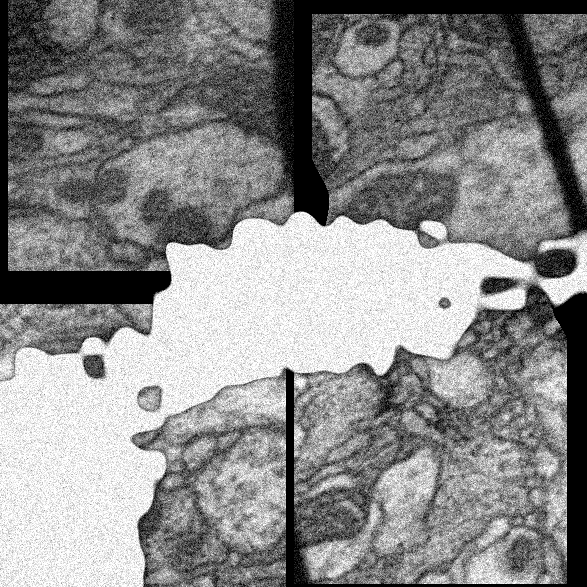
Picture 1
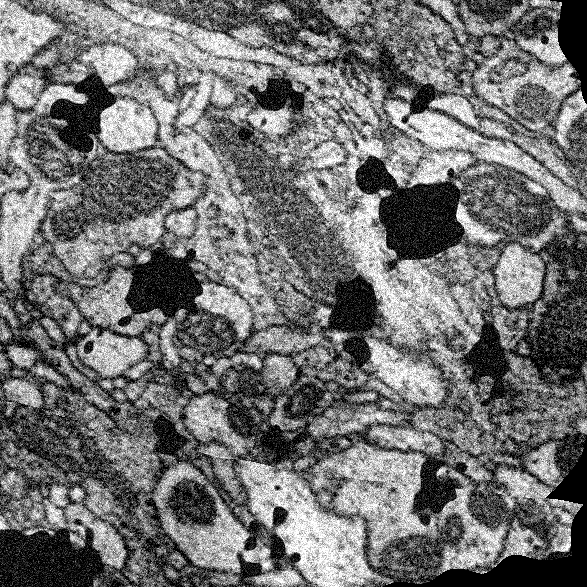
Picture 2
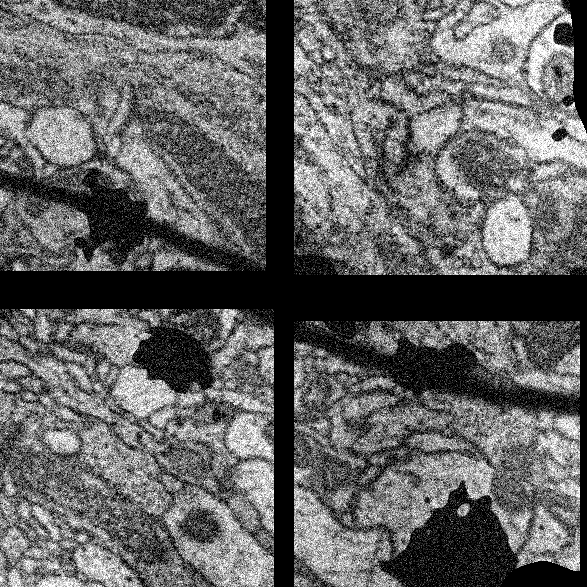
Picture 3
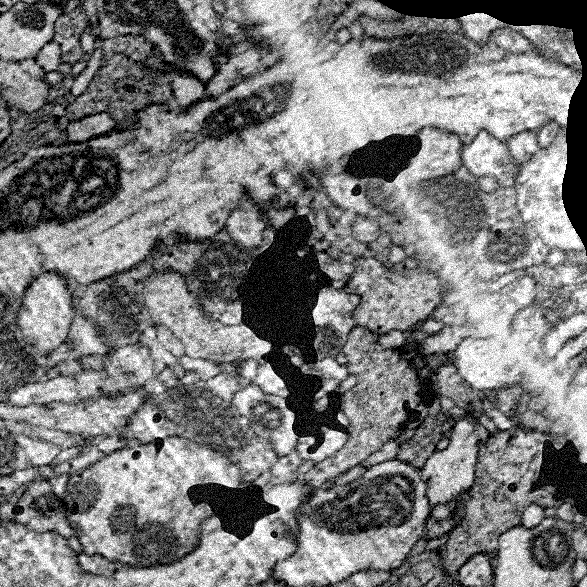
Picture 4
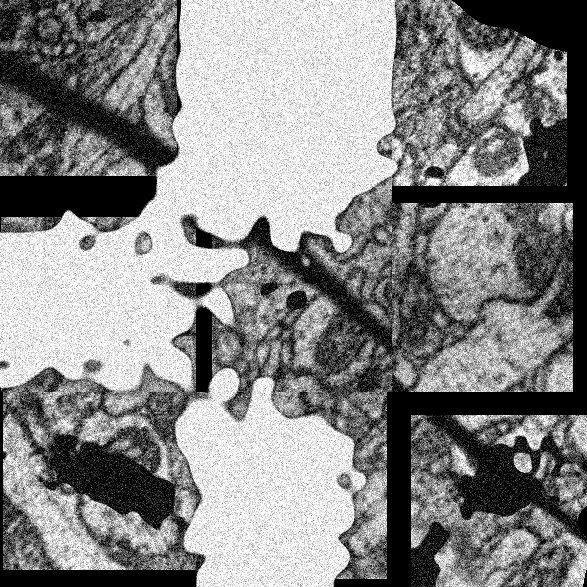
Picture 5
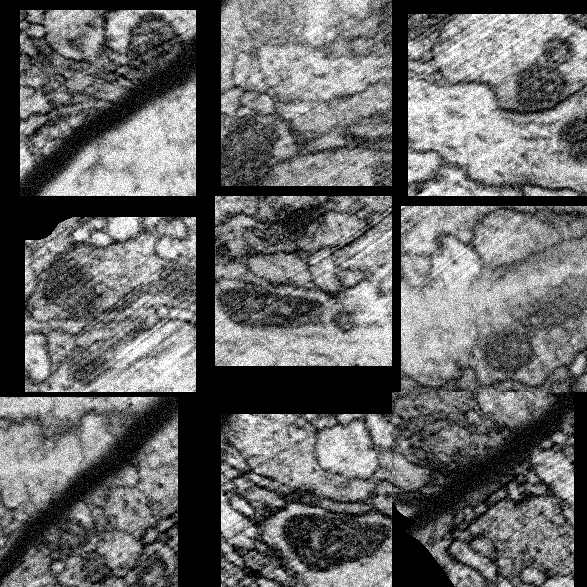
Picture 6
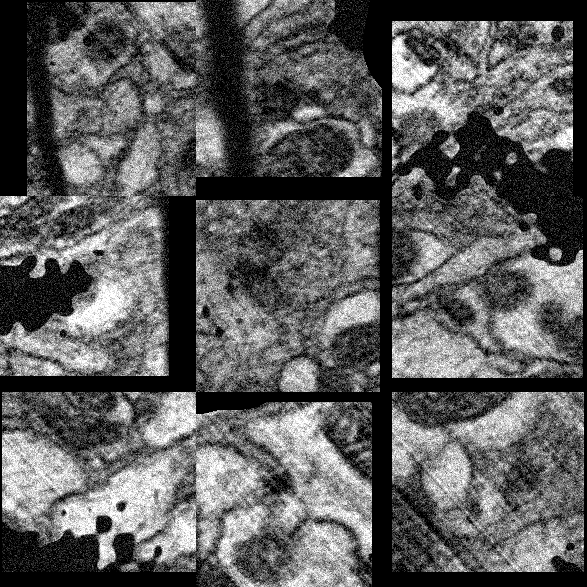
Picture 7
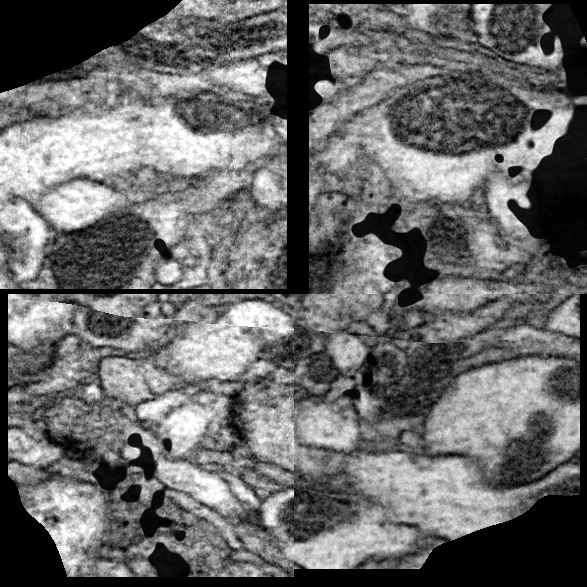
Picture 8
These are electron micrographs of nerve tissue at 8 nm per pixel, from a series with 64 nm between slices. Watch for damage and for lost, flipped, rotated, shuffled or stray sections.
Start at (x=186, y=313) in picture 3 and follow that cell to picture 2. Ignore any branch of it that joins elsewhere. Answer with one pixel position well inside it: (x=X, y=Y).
(x=211, y=318)

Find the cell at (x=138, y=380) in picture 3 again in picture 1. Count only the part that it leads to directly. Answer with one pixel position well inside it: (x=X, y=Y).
(x=459, y=379)

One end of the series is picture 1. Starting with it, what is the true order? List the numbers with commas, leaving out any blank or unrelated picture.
1, 4, 6, 8, 7, 5, 2, 3

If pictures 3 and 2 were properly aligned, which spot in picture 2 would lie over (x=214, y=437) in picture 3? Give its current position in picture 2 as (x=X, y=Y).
(x=171, y=409)

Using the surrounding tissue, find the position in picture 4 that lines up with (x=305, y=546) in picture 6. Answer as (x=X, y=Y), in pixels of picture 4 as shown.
(x=405, y=498)

